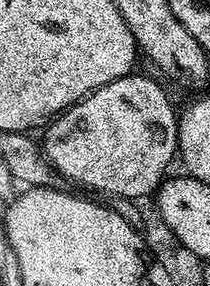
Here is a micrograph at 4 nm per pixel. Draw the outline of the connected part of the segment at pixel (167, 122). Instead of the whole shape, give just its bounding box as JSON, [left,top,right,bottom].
[43,72,178,198]

